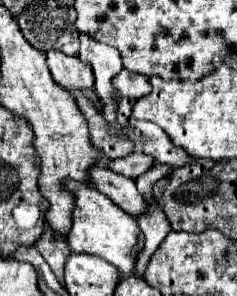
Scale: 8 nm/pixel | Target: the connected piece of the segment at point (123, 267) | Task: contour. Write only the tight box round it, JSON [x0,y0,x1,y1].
[63,180,141,276]

